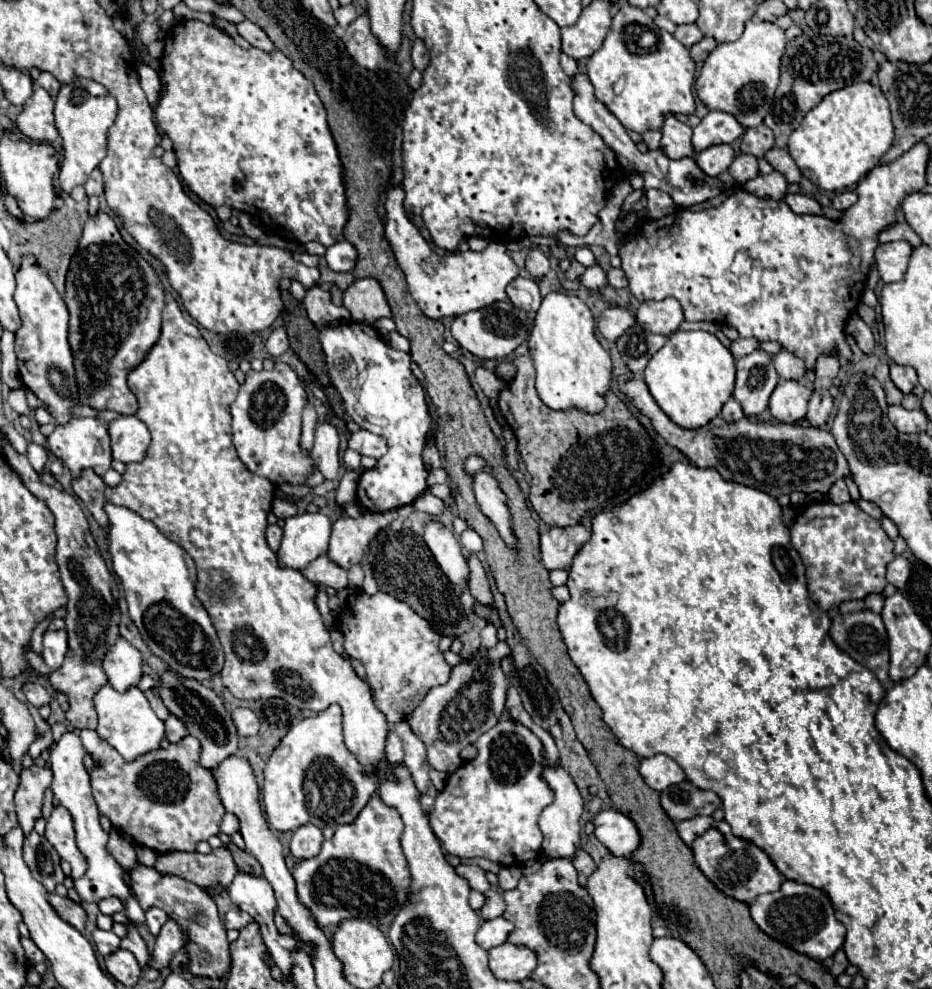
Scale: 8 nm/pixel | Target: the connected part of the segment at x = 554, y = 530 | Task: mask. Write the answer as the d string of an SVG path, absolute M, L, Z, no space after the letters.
M574 524L574 526L552 526L540 534L542 544L542 564L548 570L568 568L574 556L590 538L590 526Z

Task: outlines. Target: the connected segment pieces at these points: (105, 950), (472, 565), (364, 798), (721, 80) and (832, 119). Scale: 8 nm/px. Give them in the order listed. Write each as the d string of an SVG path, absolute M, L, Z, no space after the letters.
M94 930L92 932L92 940L96 944L96 950L102 956L108 956L112 952L116 952L120 948L120 938L114 932L106 932L106 930Z
M472 556L472 558L468 560L468 568L470 568L470 574L468 574L470 594L472 594L480 604L492 604L492 592L490 592L488 578L486 578L486 572L484 572L480 560L478 560L476 556Z
M338 704L328 706L324 712L318 712L316 716L300 720L296 726L288 730L288 734L280 740L276 750L272 752L270 760L264 768L264 788L262 788L262 800L266 808L268 824L274 830L294 830L304 824L316 824L318 828L324 826L336 826L348 824L356 818L356 812L364 808L364 804L372 798L378 784L376 778L370 778L364 770L364 766L358 762L358 758L344 746L342 740L342 710Z
M750 20L744 28L744 34L736 42L718 44L708 58L694 82L698 98L710 108L732 114L744 128L760 126L768 114L774 92L780 78L780 60L784 56L788 40L784 30L772 22Z
M870 82L848 84L830 92L816 104L790 134L788 152L800 172L824 190L844 190L862 180L894 142L890 104L878 86Z

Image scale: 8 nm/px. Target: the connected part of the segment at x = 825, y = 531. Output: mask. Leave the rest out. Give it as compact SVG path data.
M856 502L812 504L798 514L790 534L792 546L806 566L808 594L818 608L838 608L838 604L846 600L866 598L872 592L882 592L888 584L886 566L896 558L894 540L888 538L880 520L860 512Z

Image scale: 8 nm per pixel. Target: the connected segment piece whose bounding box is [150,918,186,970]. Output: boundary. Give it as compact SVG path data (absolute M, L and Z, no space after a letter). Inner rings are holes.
M168 920L158 938L156 938L156 946L154 946L154 954L152 954L152 960L150 960L150 966L156 968L156 970L162 970L170 964L172 956L184 946L186 942L186 934L184 930L180 928L180 924L176 920Z

